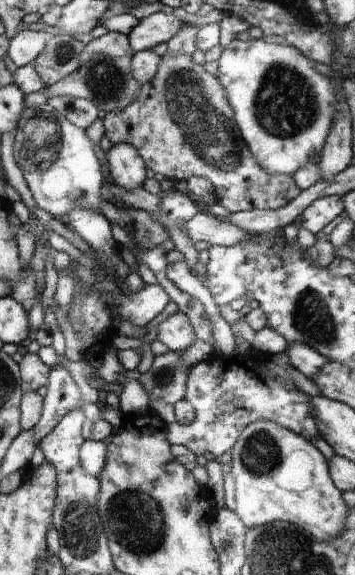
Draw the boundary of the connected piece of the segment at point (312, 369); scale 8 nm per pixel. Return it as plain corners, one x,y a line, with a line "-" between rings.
287,342
285,354
294,368
310,379
317,377
329,361
323,354
303,342

